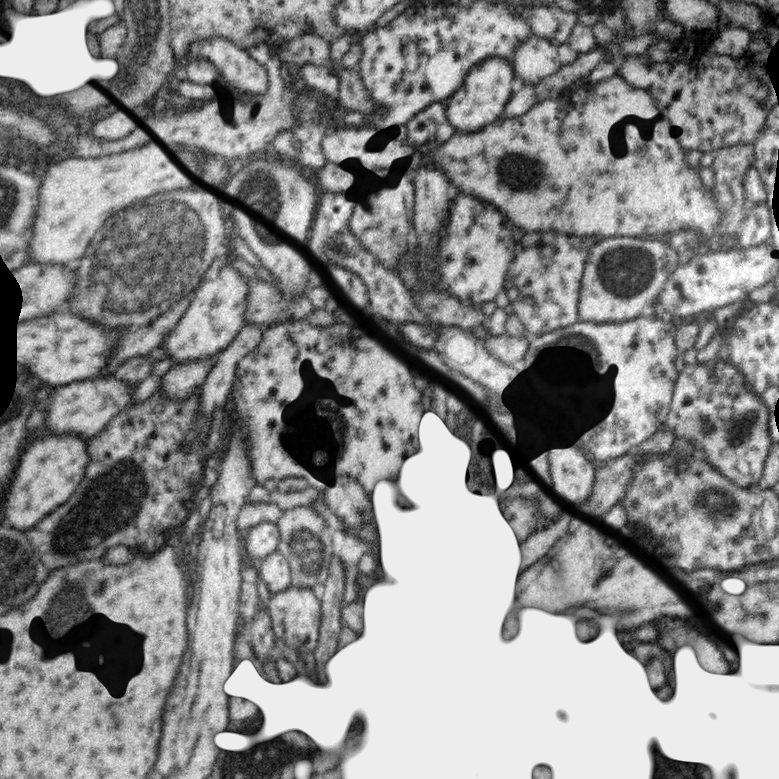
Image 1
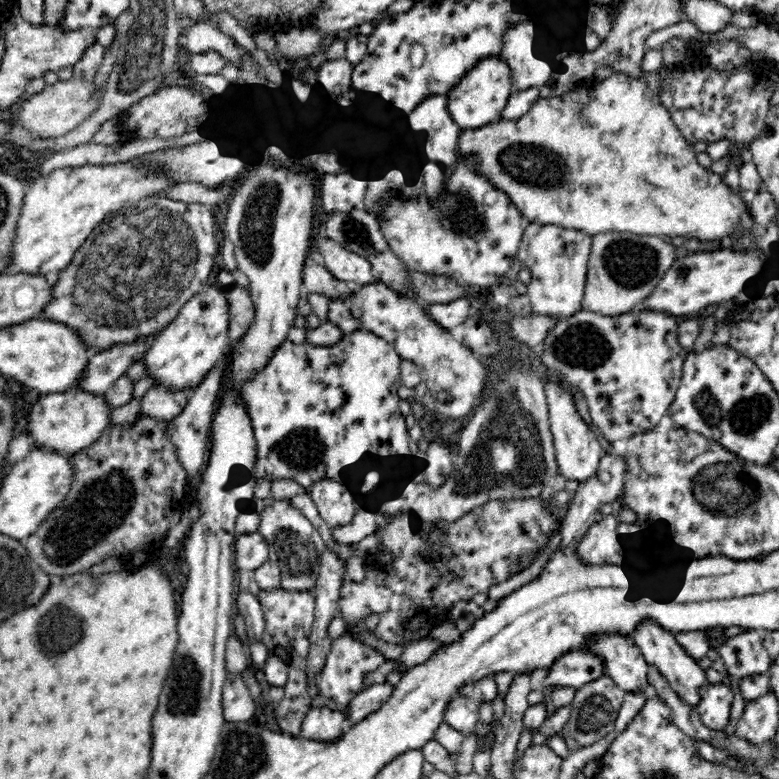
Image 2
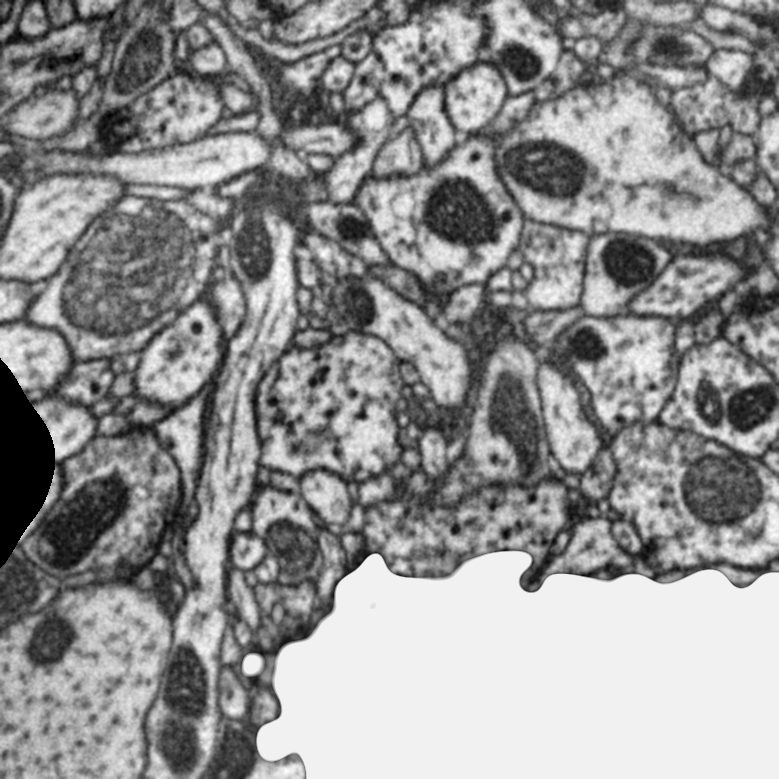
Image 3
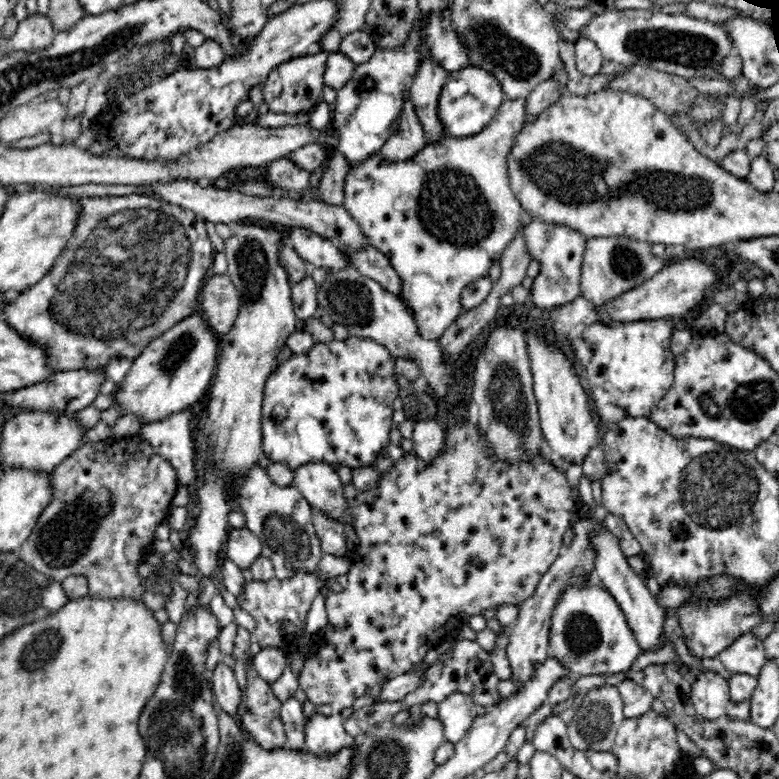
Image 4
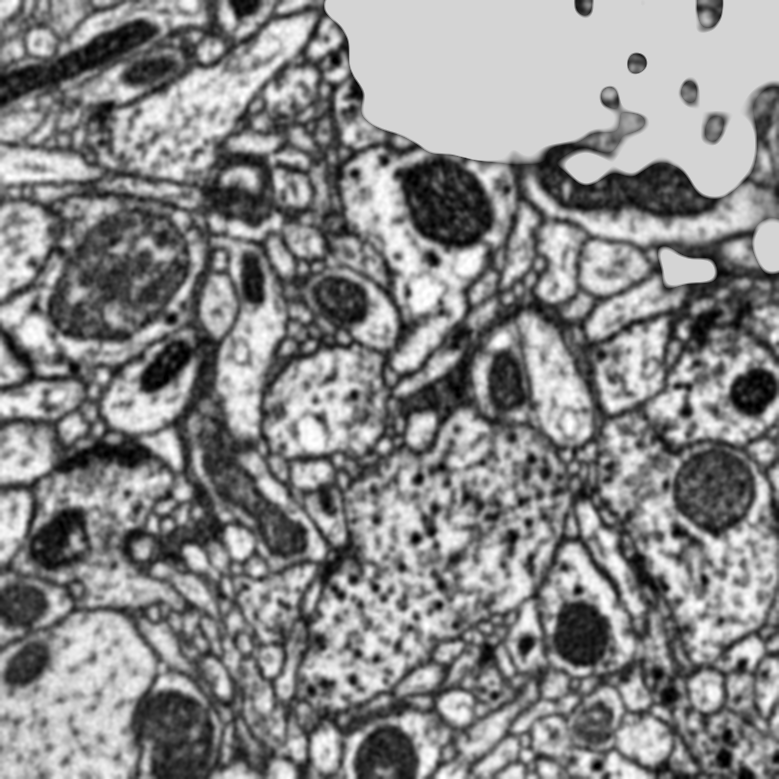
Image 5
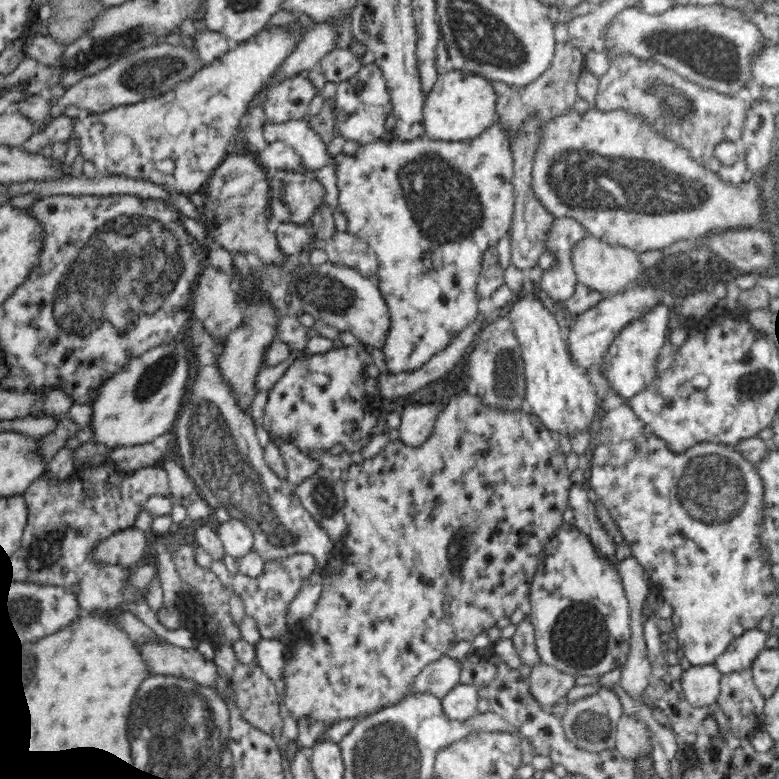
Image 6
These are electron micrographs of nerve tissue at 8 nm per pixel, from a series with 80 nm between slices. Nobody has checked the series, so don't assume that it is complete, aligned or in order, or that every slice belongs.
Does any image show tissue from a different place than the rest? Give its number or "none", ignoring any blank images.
none

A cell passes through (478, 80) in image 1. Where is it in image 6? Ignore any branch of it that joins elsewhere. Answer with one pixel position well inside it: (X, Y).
(462, 105)

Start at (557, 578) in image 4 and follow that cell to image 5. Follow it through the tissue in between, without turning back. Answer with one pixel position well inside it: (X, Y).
(524, 640)

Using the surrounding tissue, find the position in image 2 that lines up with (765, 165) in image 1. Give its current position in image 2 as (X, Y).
(767, 163)

